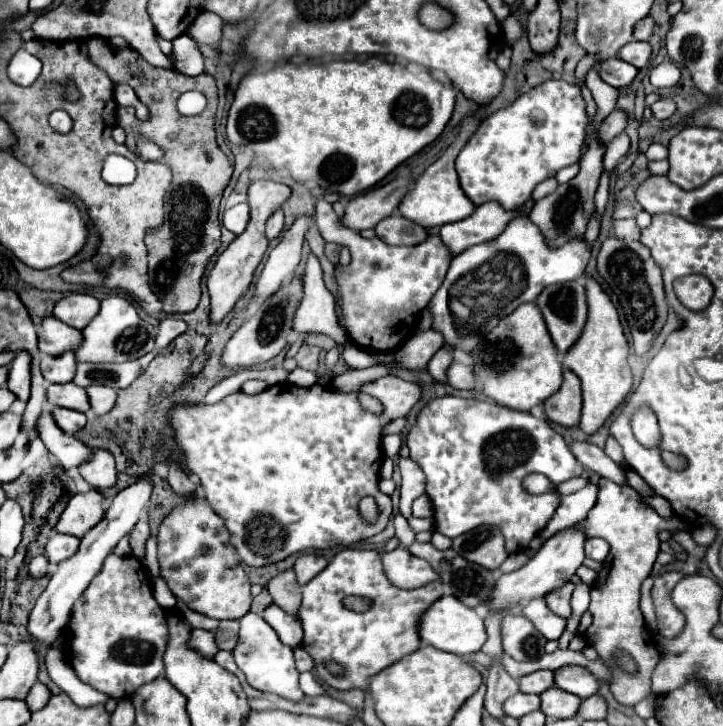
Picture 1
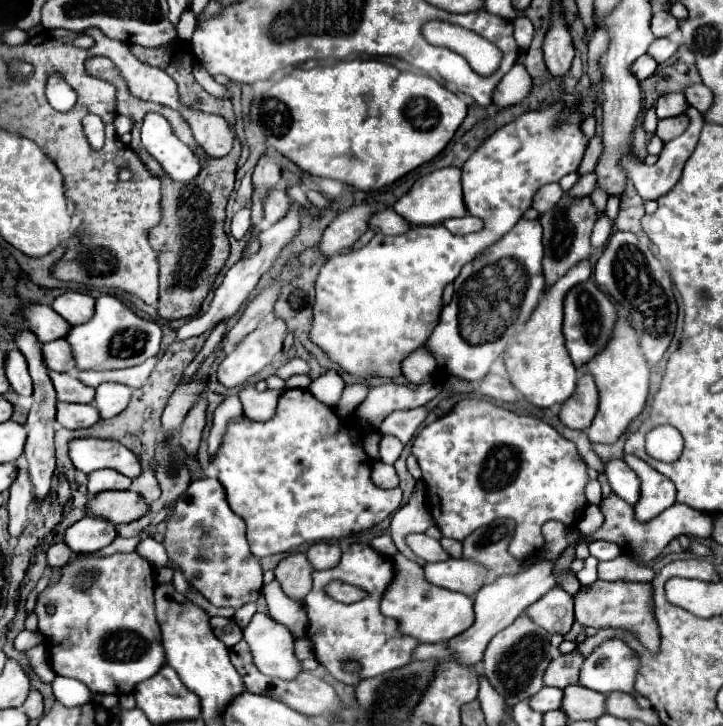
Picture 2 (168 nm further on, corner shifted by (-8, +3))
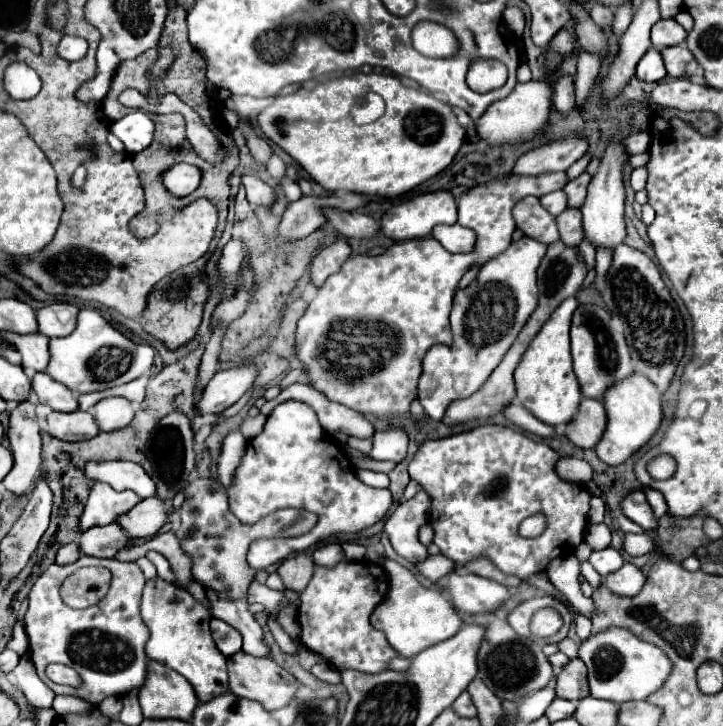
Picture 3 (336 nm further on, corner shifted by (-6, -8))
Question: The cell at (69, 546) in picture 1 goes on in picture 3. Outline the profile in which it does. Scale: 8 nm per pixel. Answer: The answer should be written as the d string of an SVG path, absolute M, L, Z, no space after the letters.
M110 523L104 527L92 527L80 537L80 549L92 557L114 557L120 549L128 547L128 533L118 525Z

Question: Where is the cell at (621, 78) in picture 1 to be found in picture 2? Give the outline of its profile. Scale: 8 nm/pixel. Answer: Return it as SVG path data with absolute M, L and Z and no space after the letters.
M644 54L644 56L640 56L640 58L636 60L636 64L632 64L632 74L634 74L638 80L644 80L644 78L648 78L648 76L654 74L656 66L658 66L658 64L656 64L648 54Z

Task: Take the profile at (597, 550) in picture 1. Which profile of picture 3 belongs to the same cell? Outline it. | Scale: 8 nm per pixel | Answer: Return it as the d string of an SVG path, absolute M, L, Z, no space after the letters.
M606 547L606 549L602 549L602 551L592 551L592 555L590 555L588 561L592 563L592 567L594 567L602 577L618 571L618 569L624 565L622 555L620 555L616 549L612 549L612 547Z

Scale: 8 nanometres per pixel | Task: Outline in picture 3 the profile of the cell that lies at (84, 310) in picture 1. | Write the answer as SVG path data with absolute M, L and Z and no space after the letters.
M50 303L36 311L38 333L46 337L66 337L76 327L78 307L70 303Z

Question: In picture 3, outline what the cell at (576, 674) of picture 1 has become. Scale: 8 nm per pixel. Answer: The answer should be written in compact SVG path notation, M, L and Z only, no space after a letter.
M608 627L596 635L590 635L580 645L580 659L588 667L588 683L592 693L614 693L614 695L594 695L596 699L622 699L614 703L624 703L632 699L646 699L662 687L672 671L672 661L654 643L638 639L634 633L622 627Z

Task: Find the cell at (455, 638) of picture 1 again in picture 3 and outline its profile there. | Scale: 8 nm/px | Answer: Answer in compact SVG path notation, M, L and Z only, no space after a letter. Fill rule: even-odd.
M388 559L384 569L388 573L388 593L386 593L386 599L382 599L382 603L378 603L378 607L374 609L370 623L378 631L384 631L388 643L394 647L394 651L400 657L412 659L420 651L440 641L446 641L460 631L462 617L446 599L446 595L442 595L438 589L422 587L418 579L396 561ZM390 577L392 577L392 587L390 587Z

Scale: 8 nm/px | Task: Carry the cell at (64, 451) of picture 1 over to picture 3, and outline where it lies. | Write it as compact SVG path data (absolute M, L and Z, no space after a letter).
M90 461L86 463L86 477L92 477L96 481L104 481L112 485L116 491L132 489L142 499L156 495L156 483L154 479L132 461Z

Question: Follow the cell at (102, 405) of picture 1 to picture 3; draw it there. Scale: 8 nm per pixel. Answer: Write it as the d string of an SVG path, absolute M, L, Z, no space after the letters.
M108 397L92 407L92 415L100 431L116 431L134 419L134 405L124 397Z

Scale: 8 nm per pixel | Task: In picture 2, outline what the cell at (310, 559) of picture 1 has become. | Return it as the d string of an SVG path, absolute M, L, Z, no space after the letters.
M324 542L312 544L306 552L308 562L312 564L314 570L328 570L328 568L336 566L340 562L340 554L342 554L342 550L338 544L324 544Z

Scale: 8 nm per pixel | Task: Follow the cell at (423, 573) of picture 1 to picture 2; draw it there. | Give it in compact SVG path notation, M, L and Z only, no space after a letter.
M464 558L446 560L446 562L426 562L422 566L424 578L440 588L448 588L454 592L464 592L474 596L484 586L486 568Z

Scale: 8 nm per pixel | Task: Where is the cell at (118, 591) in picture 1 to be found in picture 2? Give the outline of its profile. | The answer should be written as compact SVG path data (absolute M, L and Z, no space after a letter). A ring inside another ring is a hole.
M136 552L68 564L62 580L48 586L34 608L38 626L50 642L52 670L84 682L92 692L118 696L130 694L136 684L152 678L166 662L154 612L154 588L154 566ZM88 570L96 570L90 588L76 588L76 576ZM48 606L54 606L54 614L46 612Z

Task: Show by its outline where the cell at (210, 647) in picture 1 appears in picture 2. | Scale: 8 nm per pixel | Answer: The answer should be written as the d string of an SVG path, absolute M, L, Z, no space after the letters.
M212 618L210 626L218 640L222 640L228 648L232 648L236 642L242 640L242 630L232 618Z

